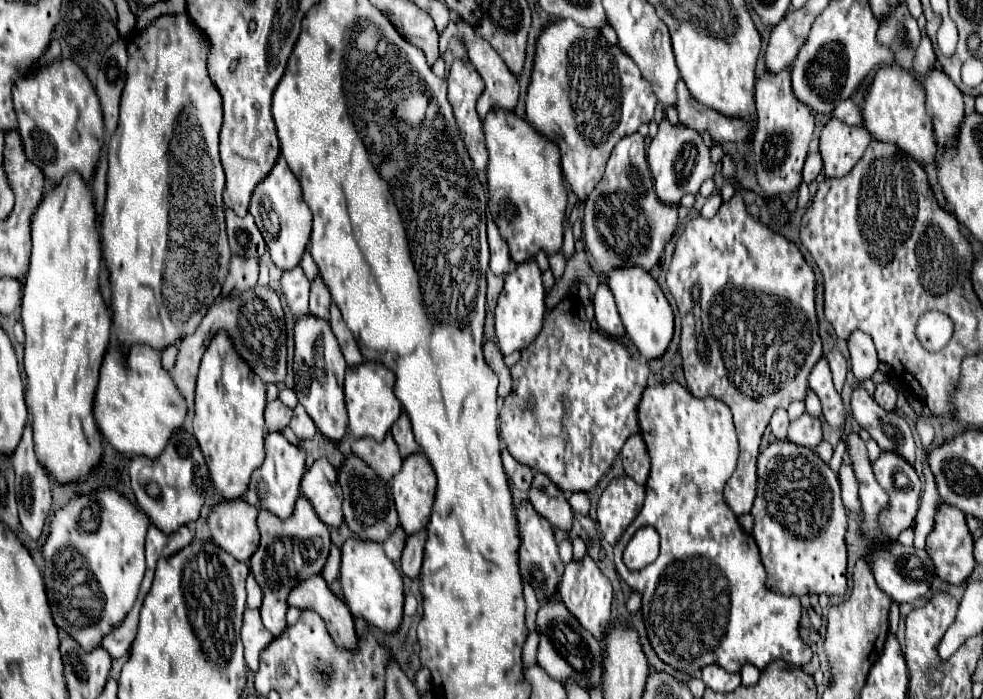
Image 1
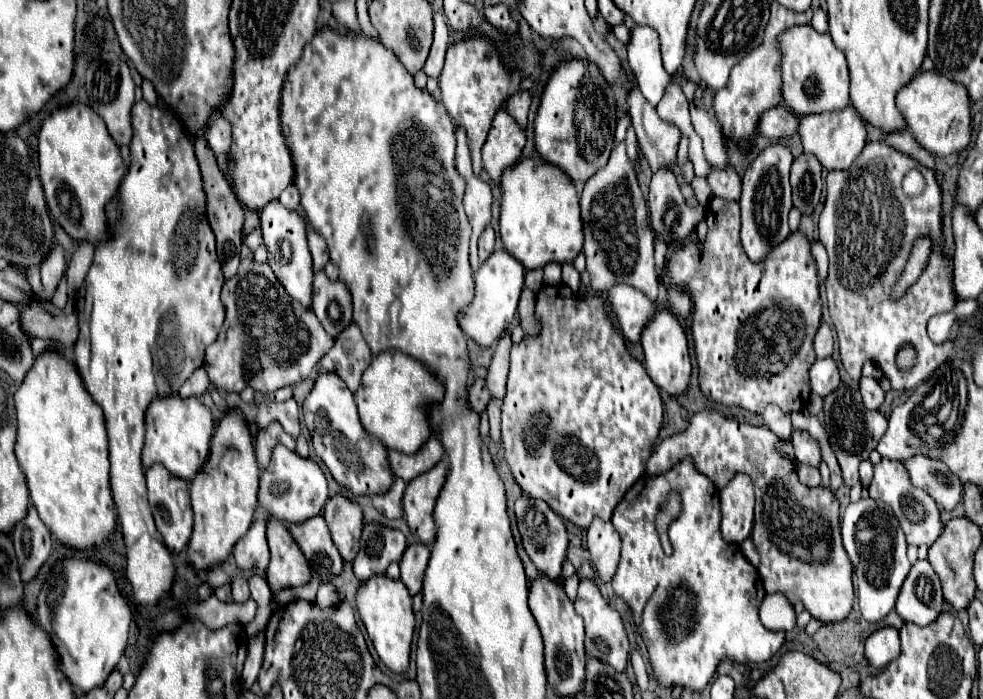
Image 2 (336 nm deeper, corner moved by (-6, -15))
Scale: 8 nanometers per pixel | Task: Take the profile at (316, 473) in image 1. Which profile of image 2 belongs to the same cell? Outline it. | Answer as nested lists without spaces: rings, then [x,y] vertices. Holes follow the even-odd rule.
[[[333,496],[325,504],[323,518],[331,530],[333,542],[341,552],[343,560],[353,560],[359,550],[359,538],[363,530],[363,512],[361,508],[343,498],[343,496]]]

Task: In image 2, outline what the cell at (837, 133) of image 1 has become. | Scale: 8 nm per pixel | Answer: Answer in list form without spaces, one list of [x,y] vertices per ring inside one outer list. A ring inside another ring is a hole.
[[[853,106],[843,108],[843,112],[825,112],[825,114],[811,114],[801,118],[799,136],[803,142],[805,152],[817,156],[817,160],[827,170],[847,170],[865,146],[865,122],[855,112]]]

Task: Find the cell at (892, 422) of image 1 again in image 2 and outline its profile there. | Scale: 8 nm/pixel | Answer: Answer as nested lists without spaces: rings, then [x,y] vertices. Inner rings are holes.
[[[913,456],[907,462],[903,462],[911,482],[925,490],[943,510],[951,512],[957,502],[961,500],[961,480],[951,470],[947,472],[947,466],[939,460],[931,460],[927,456]]]

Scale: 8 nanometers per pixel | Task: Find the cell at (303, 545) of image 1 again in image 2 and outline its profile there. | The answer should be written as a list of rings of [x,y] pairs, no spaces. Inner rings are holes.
[[[313,516],[301,524],[291,524],[289,532],[303,550],[309,566],[321,576],[337,576],[343,568],[343,558],[335,548],[323,516]]]

